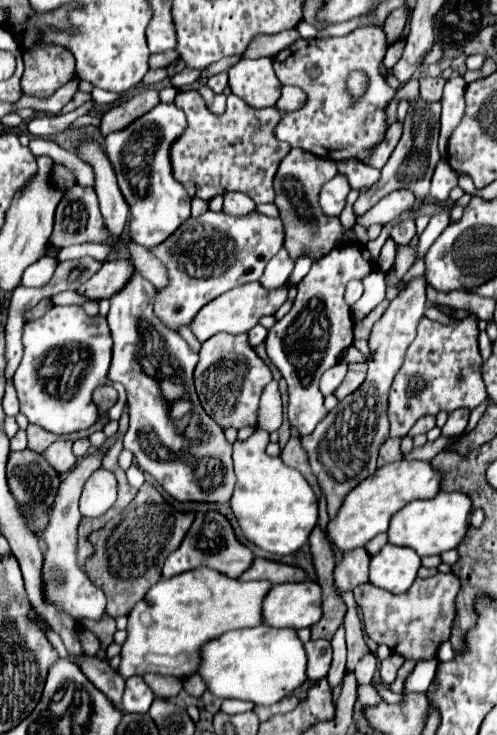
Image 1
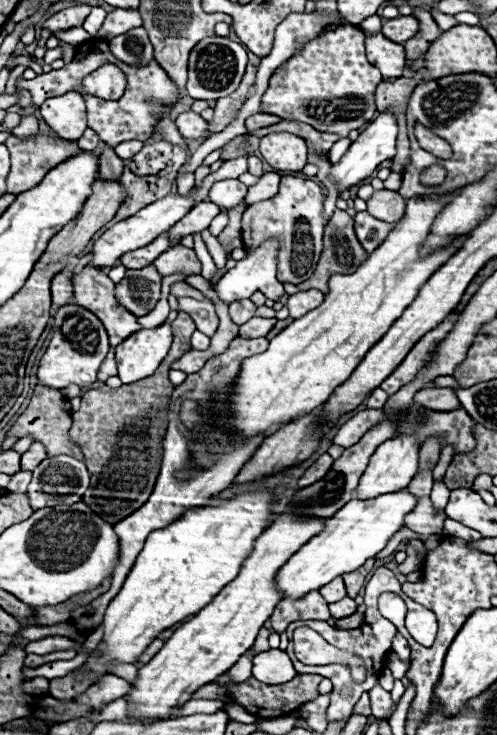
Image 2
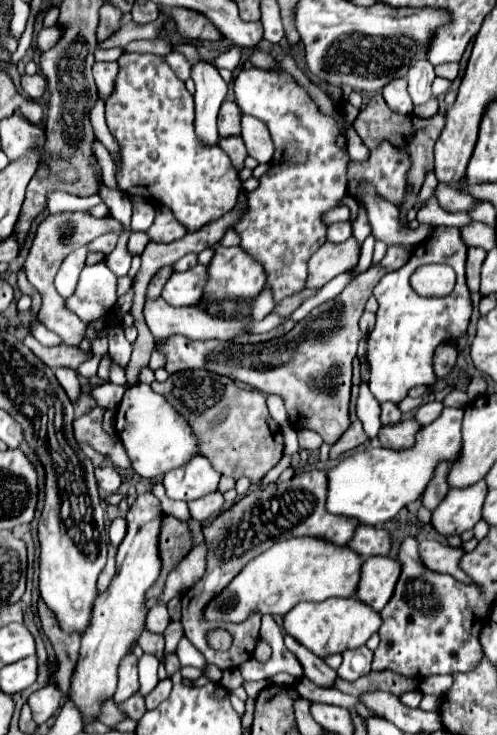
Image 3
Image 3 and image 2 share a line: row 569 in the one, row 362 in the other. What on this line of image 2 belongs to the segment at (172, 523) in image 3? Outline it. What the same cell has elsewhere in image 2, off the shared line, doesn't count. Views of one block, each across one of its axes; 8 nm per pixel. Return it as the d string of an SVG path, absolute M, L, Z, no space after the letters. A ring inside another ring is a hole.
M178 312L178 318L172 322L174 344L152 376L122 384L120 388L102 386L88 390L82 394L80 410L72 414L74 424L68 430L68 436L80 446L90 472L90 488L82 500L110 524L116 524L146 504L154 490L164 452L162 440L168 426L168 400L174 388L168 380L168 372L172 362L192 350L190 336L194 330L192 318L186 312Z

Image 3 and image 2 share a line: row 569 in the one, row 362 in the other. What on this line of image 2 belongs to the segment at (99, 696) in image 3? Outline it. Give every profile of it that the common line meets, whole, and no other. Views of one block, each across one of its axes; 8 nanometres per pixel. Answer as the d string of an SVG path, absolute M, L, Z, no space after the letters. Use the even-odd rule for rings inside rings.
M172 316L158 328L142 328L116 348L118 376L124 384L150 376L172 346Z

